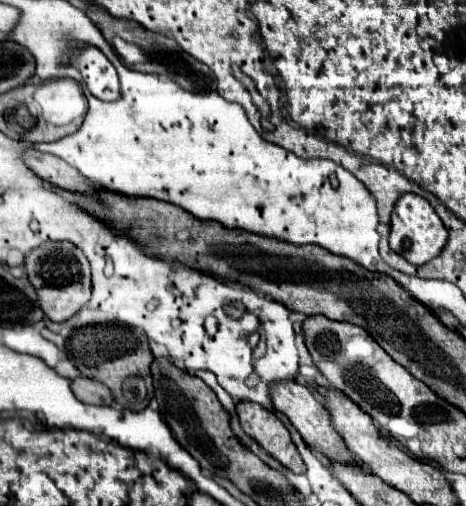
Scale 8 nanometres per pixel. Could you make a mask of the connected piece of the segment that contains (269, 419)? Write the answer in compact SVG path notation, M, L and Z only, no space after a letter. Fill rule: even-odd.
M239 402L237 404L237 416L241 428L275 460L279 460L287 470L295 474L305 472L305 464L291 442L289 430L283 426L283 422L269 410L265 410L259 404L253 402Z

